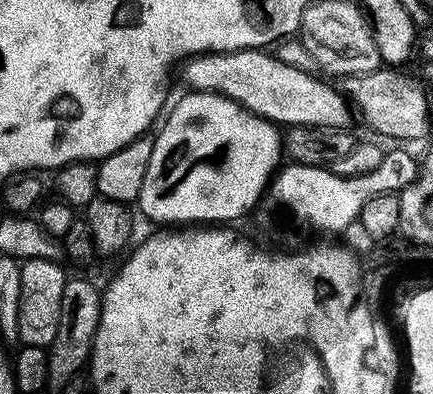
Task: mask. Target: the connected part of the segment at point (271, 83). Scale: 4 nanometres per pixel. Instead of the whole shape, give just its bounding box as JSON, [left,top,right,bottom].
[183,50,350,128]

